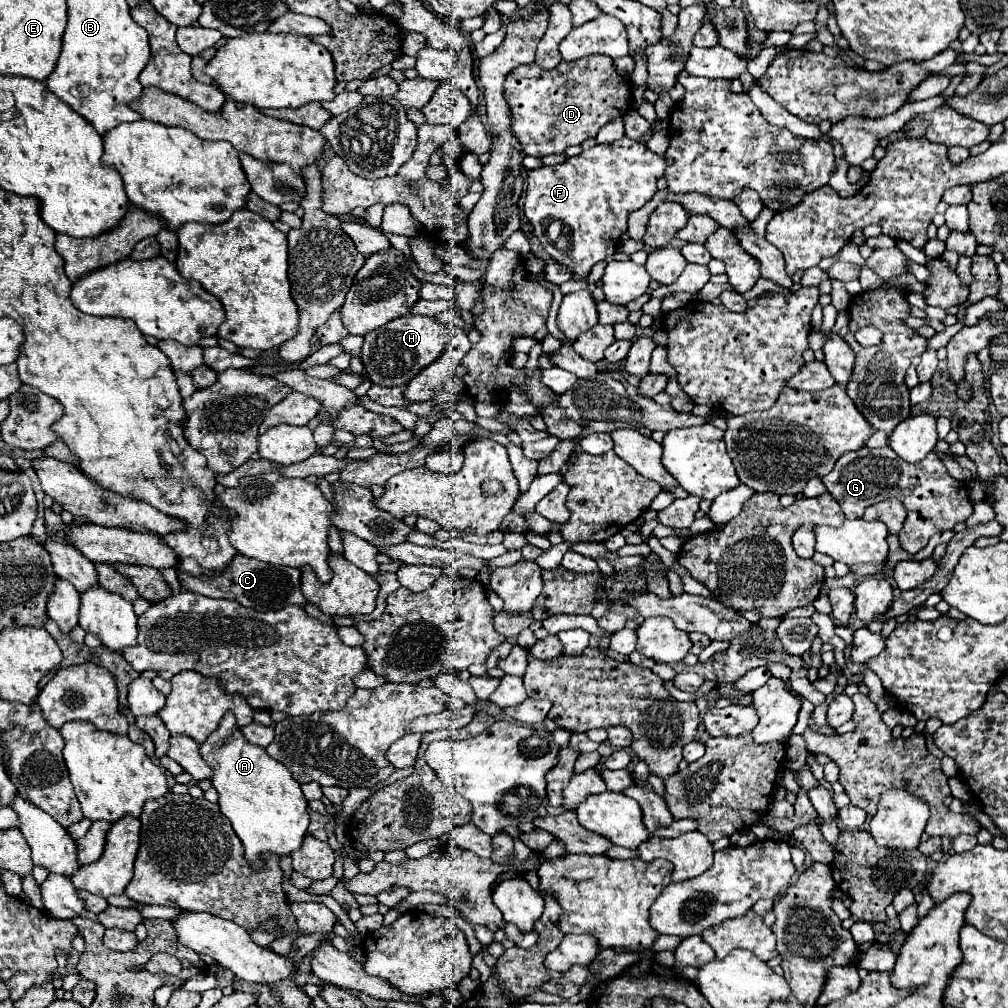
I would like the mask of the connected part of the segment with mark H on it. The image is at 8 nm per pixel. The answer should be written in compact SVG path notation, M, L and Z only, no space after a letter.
M405 314L385 326L369 332L361 348L361 360L371 384L379 386L407 386L407 382L429 366L449 342L447 324L439 324L427 316Z

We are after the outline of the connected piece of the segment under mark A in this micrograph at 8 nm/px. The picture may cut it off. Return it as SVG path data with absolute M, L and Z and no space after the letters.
M231 712L225 714L223 722L219 724L219 728L201 744L201 756L205 758L205 762L213 768L213 788L219 794L219 808L223 812L225 818L229 818L235 834L239 836L239 840L243 842L245 848L245 860L253 866L253 868L263 868L265 864L265 854L275 854L275 856L291 856L293 852L297 852L303 844L303 838L307 834L307 826L309 826L309 812L307 812L307 800L299 788L299 782L291 776L291 772L283 766L277 764L271 756L267 756L265 748L249 744L241 730L235 724L235 716Z

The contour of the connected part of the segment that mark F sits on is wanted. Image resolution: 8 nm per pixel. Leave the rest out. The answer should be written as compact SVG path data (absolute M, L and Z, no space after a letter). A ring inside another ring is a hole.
M627 136L611 142L611 144L597 144L595 148L581 152L577 156L567 158L561 164L555 166L541 166L535 170L529 170L527 174L527 192L525 192L525 216L533 224L533 232L547 250L547 254L557 260L559 264L565 264L573 270L573 278L583 278L589 274L591 266L599 260L605 260L607 256L615 254L621 236L627 234L627 218L631 212L639 210L645 202L651 200L651 196L657 192L657 180L663 176L667 164L665 158L653 154L645 144L639 140L631 140ZM559 220L561 222L561 234L557 240L551 240L547 234L547 228Z

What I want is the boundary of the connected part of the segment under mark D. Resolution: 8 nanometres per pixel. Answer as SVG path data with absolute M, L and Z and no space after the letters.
M587 56L575 62L563 60L553 70L541 70L537 64L515 68L505 80L505 98L513 112L513 134L521 140L523 152L539 158L595 138L601 126L627 114L631 84L615 70L613 58Z

